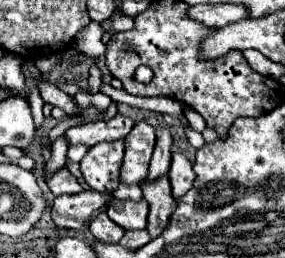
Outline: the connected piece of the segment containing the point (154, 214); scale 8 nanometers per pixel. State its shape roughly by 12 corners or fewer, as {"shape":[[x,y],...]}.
{"shape":[[168,177],[142,187],[148,233],[158,237],[176,209]]}

